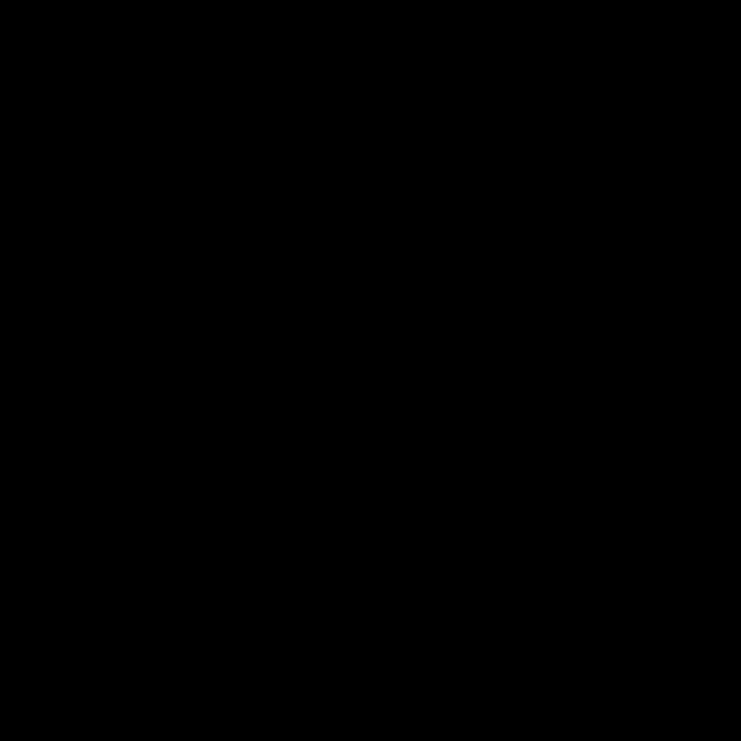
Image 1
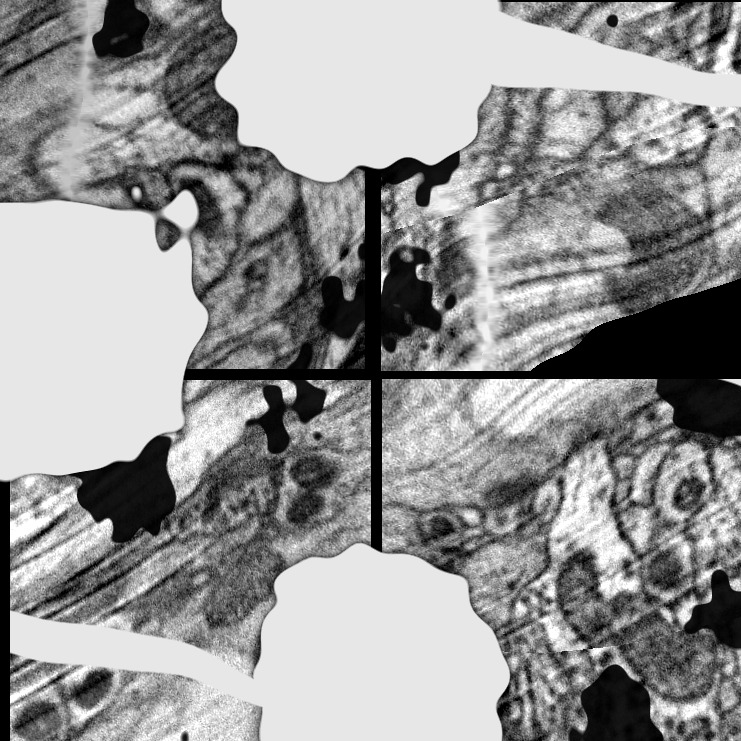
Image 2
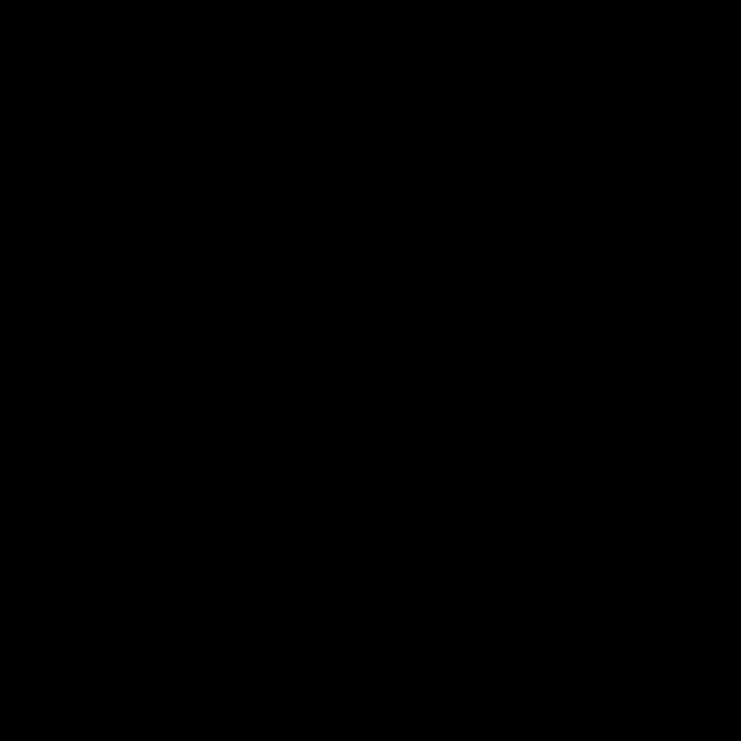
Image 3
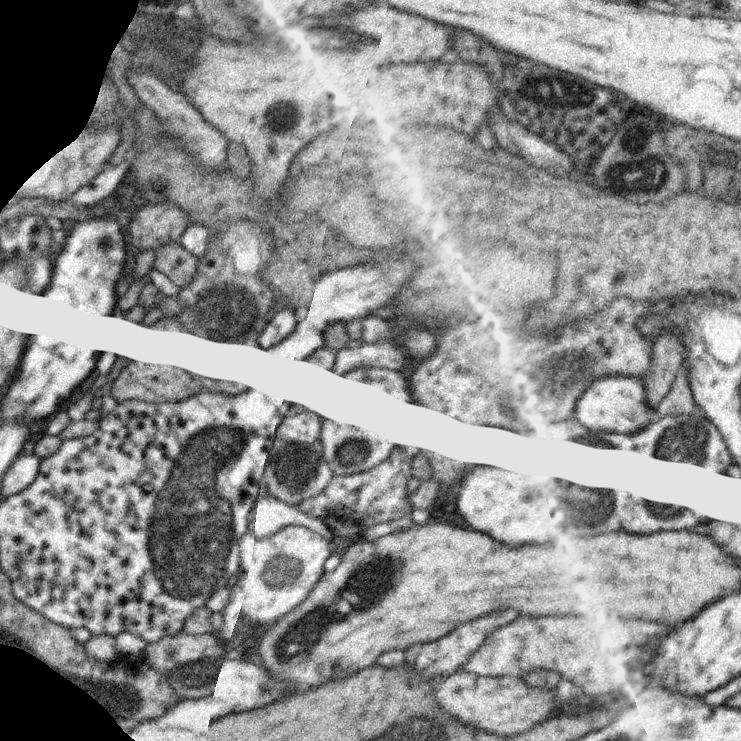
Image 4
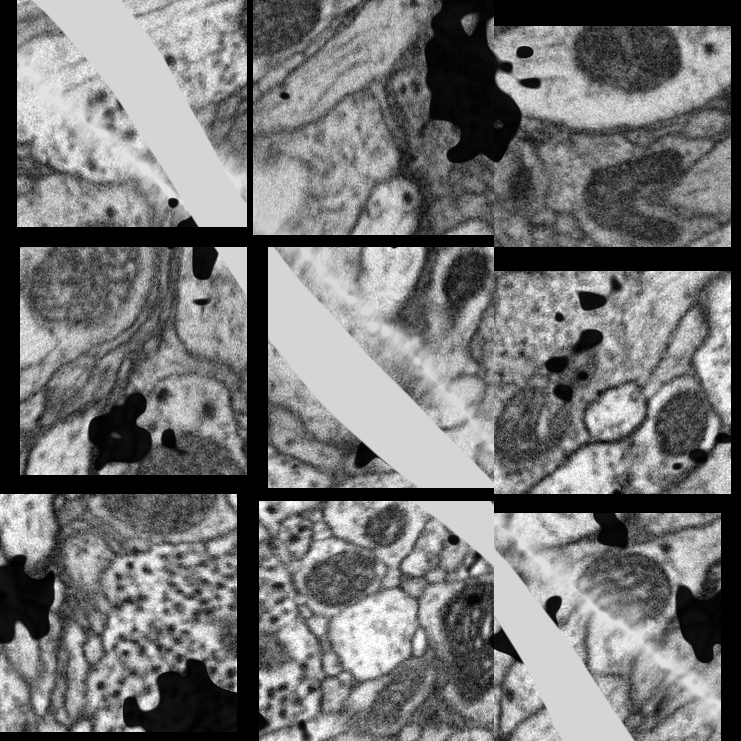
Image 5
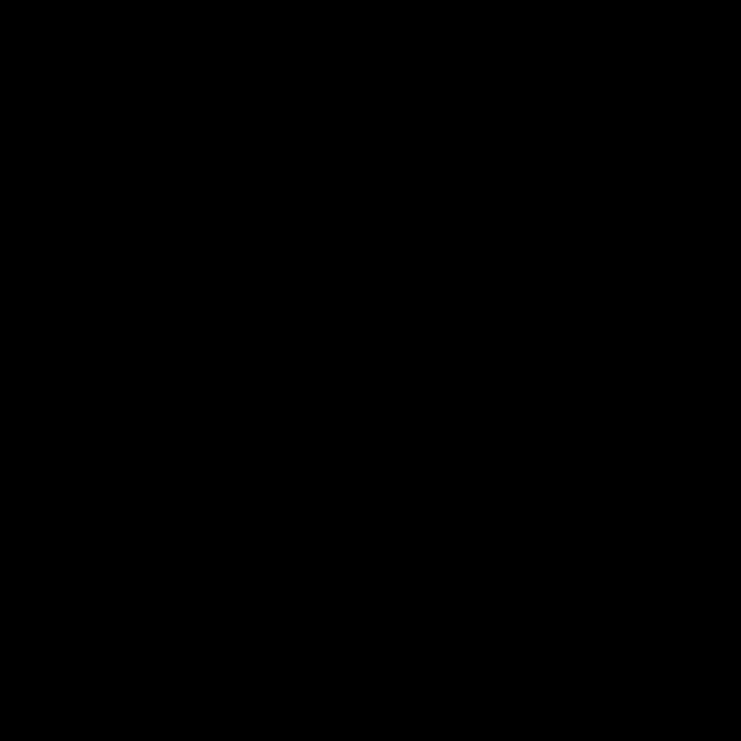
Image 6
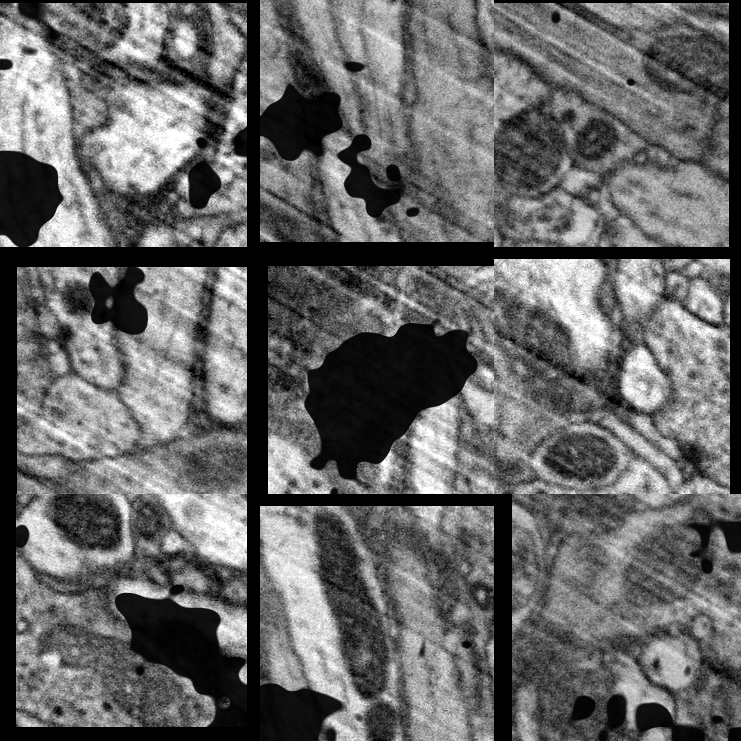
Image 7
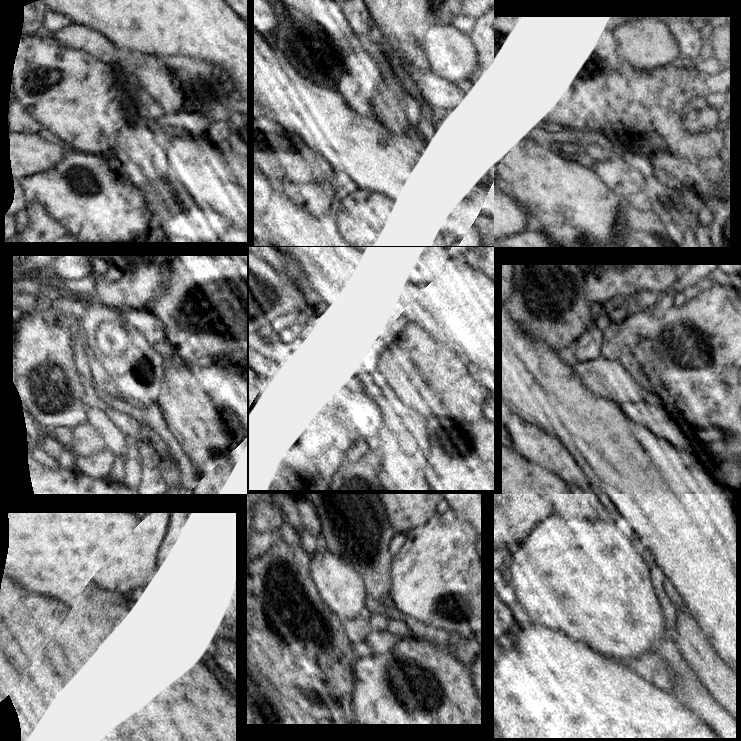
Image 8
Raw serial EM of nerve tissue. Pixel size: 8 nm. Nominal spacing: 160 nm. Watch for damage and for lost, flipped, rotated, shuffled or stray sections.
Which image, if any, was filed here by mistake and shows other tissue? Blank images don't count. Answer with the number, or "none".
8

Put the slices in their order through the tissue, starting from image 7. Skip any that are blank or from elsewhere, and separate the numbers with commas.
7, 2, 4, 5

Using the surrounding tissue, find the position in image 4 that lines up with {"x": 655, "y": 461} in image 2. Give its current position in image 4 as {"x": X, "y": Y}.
{"x": 358, "y": 369}

